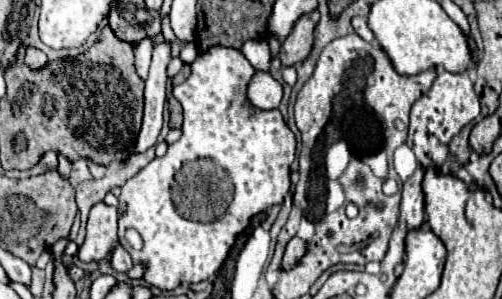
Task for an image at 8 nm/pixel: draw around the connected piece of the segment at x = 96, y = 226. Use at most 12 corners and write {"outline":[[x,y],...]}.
{"outline":[[93,204],[79,260],[113,254],[117,272],[131,270],[131,256],[117,242],[117,206]]}

